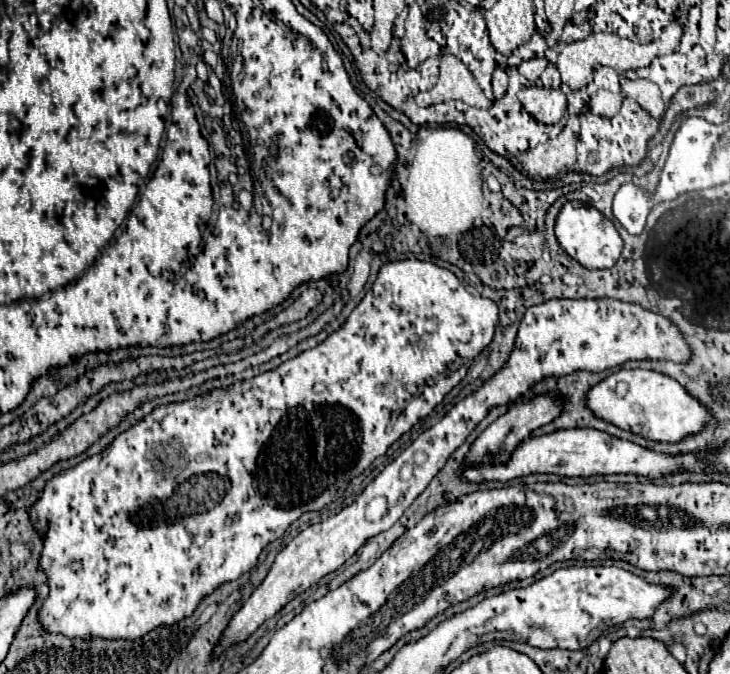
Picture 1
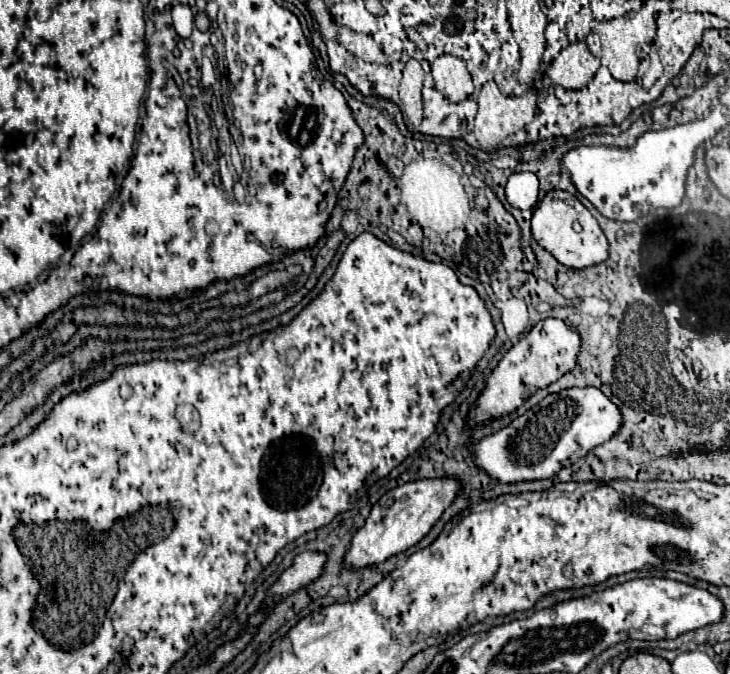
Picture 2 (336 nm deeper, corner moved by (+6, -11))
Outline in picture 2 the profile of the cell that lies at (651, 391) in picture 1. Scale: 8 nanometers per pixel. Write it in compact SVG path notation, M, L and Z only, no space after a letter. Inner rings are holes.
M567 388L545 396L537 408L533 406L507 428L483 438L475 446L475 464L499 482L545 480L583 458L591 448L609 442L621 426L623 414L599 388Z

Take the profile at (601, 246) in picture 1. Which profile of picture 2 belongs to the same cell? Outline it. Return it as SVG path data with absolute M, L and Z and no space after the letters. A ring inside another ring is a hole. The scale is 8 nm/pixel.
M551 190L547 196L539 202L539 206L533 210L531 218L531 232L539 246L543 246L555 260L559 260L567 268L589 268L595 264L601 264L609 256L609 244L603 236L603 230L599 228L599 222L595 216L577 200L577 196L563 192L563 190ZM573 222L581 224L581 234L573 230Z

